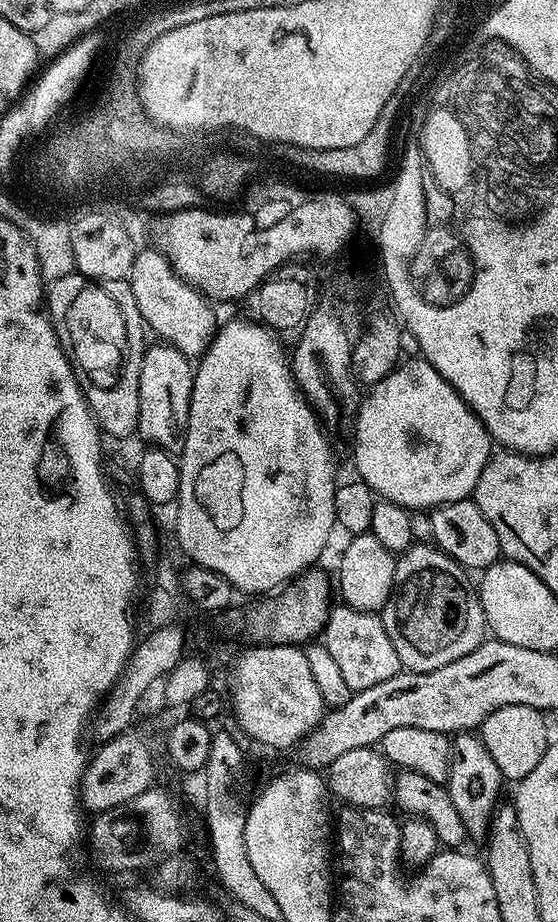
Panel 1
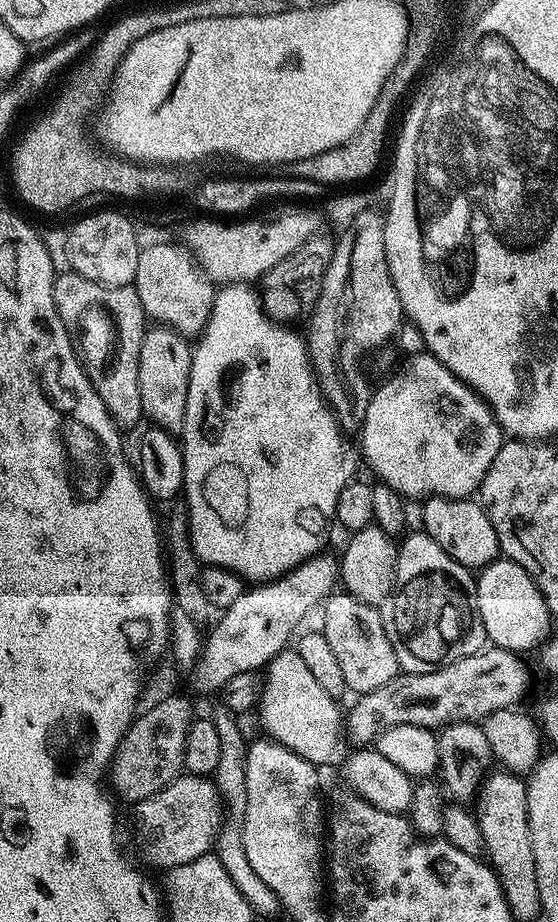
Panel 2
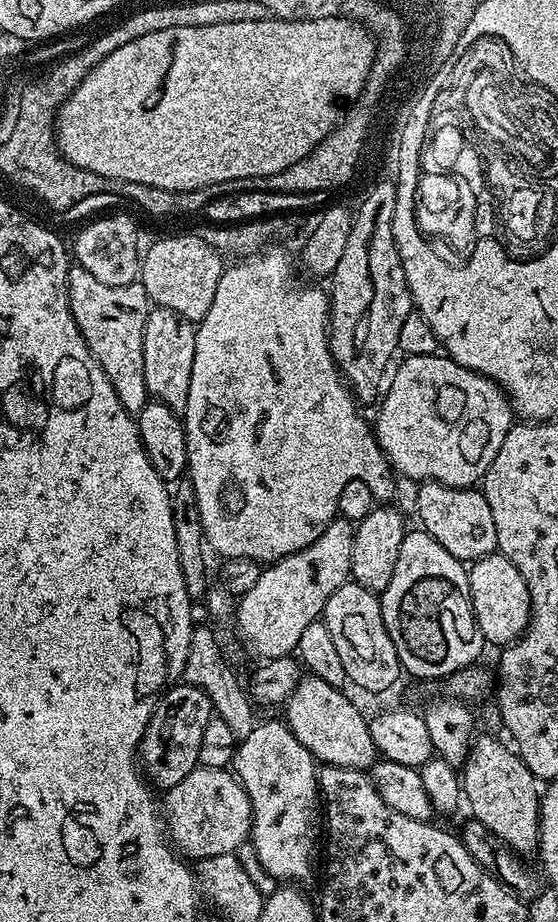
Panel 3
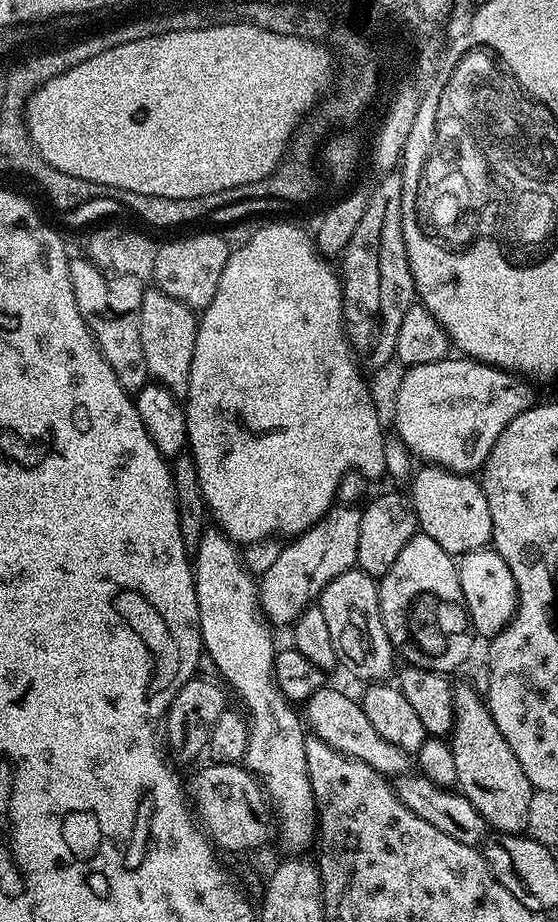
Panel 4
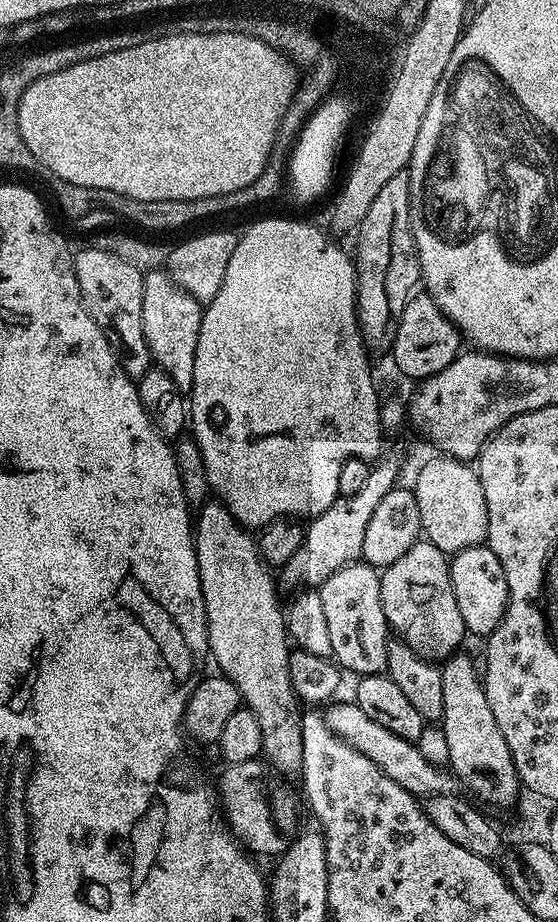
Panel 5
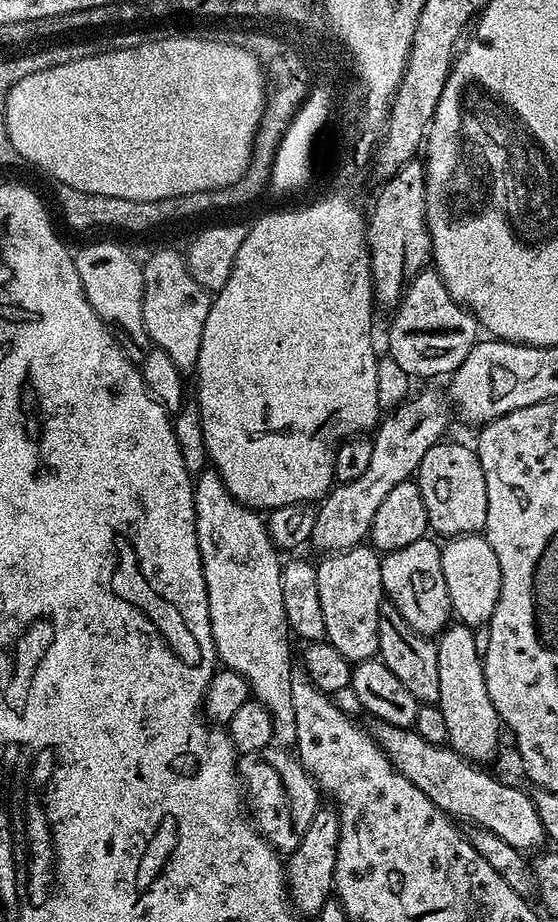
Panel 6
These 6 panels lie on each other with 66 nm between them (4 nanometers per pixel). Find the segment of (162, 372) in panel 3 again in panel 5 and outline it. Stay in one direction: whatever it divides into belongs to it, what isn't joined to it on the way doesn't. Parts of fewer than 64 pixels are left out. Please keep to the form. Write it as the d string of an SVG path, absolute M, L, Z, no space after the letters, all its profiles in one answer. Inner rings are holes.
M157 270L144 273L142 286L142 334L146 334L148 353L152 355L152 364L161 368L170 378L174 378L174 386L188 394L192 391L194 382L194 354L198 350L198 330L202 326L204 308L201 301L194 299L182 286L178 286L167 271Z

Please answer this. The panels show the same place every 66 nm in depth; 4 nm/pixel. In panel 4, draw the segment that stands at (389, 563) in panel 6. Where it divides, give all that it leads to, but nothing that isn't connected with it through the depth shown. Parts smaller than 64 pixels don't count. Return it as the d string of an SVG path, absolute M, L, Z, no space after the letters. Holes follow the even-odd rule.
M417 534L409 538L406 546L402 546L402 554L394 561L394 566L386 575L379 577L380 613L386 626L386 634L390 638L393 649L401 661L413 664L426 670L434 670L445 674L452 671L472 652L472 636L474 629L468 618L468 608L462 598L462 586L458 582L457 561L434 538Z

